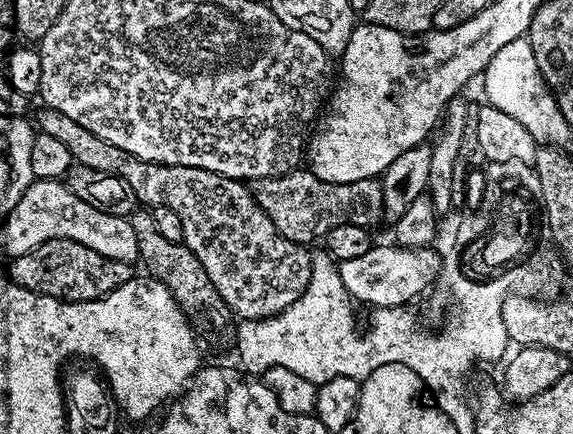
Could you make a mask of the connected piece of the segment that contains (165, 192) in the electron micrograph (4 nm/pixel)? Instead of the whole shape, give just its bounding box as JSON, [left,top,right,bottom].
[35,105,312,320]

